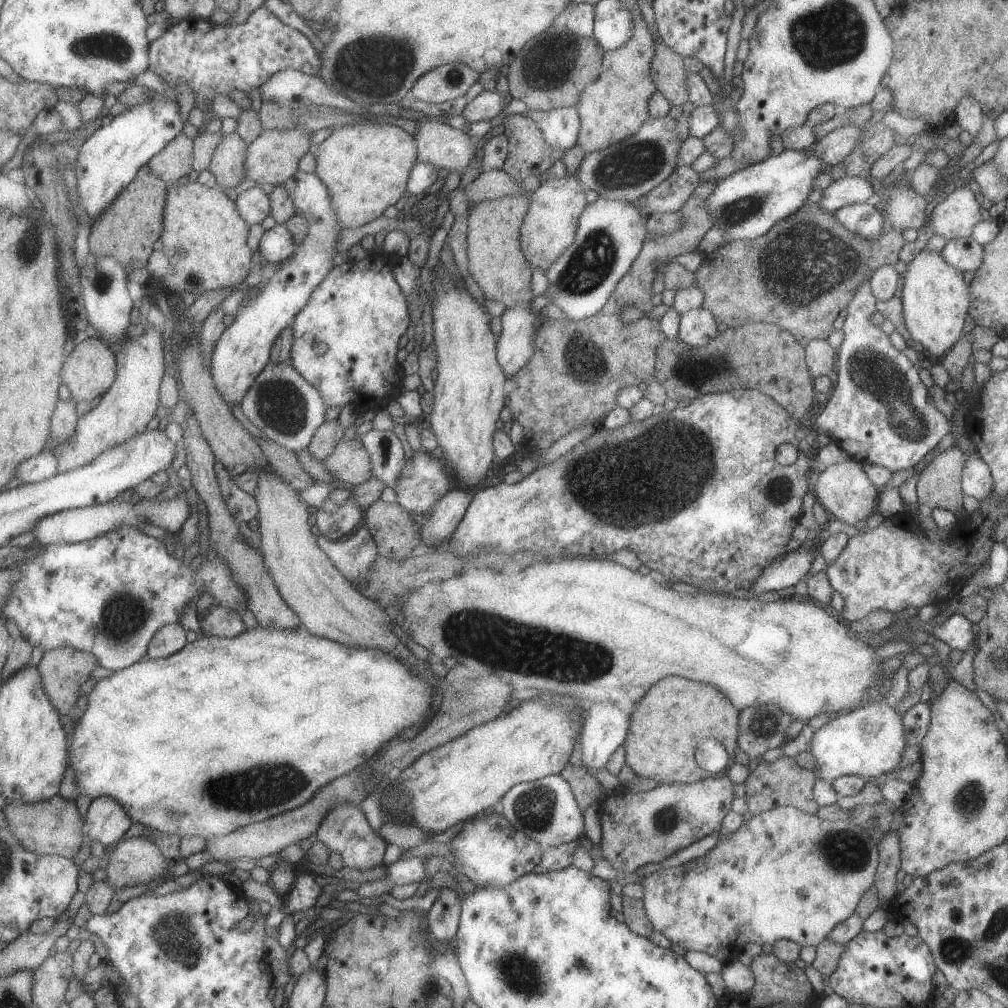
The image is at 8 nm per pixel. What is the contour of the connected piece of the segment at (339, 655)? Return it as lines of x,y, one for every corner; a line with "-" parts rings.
257,625
255,628
245,629
243,632
232,637
200,637
186,645
177,653
172,654
170,657
140,660
135,664
127,667
126,669
116,671
111,676
99,680
97,684
88,694
83,703
83,716
79,718
79,722
73,725
74,736
71,738
70,743
70,764
76,772
78,783
80,784
82,794
86,794
91,800
97,797
113,797
116,798
131,815
132,822
139,822
144,827
149,829
155,829
168,835
177,835
179,838
182,836
200,836
201,838
215,837
216,835
226,835
232,830
244,827
245,825
256,823
265,820
269,817
290,811
295,807
299,808
306,802
309,802
314,794
319,791
325,791
325,786
335,780
338,776
345,775
351,772
355,767
365,764
375,753
384,751
389,738
397,738
402,734
411,735
417,731
422,730
427,724
430,724
429,719
432,716
432,698
436,697
436,690
431,685
428,685
427,681
424,681
423,677
419,675
415,676
407,667
403,661
398,658
392,657
390,654
384,653
379,649
363,649
361,647
348,647
344,644
332,641
327,637
320,637
308,632
303,625
292,629
274,629
274,628
263,628

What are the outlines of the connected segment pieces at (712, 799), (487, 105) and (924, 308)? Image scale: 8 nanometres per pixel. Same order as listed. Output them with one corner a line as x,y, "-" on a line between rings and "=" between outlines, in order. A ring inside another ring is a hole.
723,774
709,776
694,783
660,784
647,791
625,792
625,796
621,796
617,800
617,804
613,808
615,812
607,812
607,818
605,816
599,818
601,839
598,845
601,848
602,856
618,872
629,872
629,874
643,864
660,863
662,860
668,859
673,853
684,849
700,838
718,832
723,817
730,810
731,800
735,797
733,787
734,784
729,777
=
483,89
468,104
464,106
461,112
466,122
477,122
480,120
490,120
507,106
511,96
501,94
497,89
=
926,246
906,265
900,297
903,322
909,334
926,350
926,356
935,360
961,336
970,306
969,285
965,284
962,272
949,266
940,252
931,251

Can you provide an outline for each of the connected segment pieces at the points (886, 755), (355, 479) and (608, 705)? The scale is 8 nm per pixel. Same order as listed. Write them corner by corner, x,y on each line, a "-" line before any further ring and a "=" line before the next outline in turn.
882,700
867,703
855,709
851,708
847,714
838,718
831,716
827,724
823,725
819,730
813,731
810,741
811,751
809,753
814,756
816,762
814,773
817,778
826,780
828,783
831,783
834,778
843,775
860,776
866,780
885,775
887,772
897,768
903,756
903,749
907,746
902,716
=
357,438
339,441
323,464
335,479
345,484
358,485
372,477
369,455
=
607,700
592,701
578,742
583,766
599,770
622,744
630,727
630,716

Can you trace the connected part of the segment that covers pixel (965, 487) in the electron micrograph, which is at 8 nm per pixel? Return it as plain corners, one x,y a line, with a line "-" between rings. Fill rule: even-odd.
977,452
966,457
962,470
960,487
964,495
973,496
975,500
987,501
992,496
992,476
986,462

